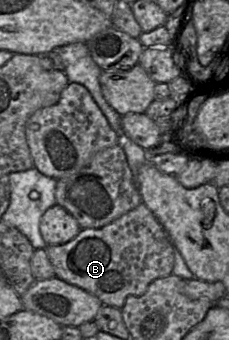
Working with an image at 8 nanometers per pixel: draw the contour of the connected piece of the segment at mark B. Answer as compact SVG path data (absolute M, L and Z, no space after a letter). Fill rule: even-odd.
M144 203L101 228L81 229L78 235L63 245L48 245L44 249L57 278L96 296L103 305L122 309L130 296L143 295L150 284L172 274L174 246L161 224Z

